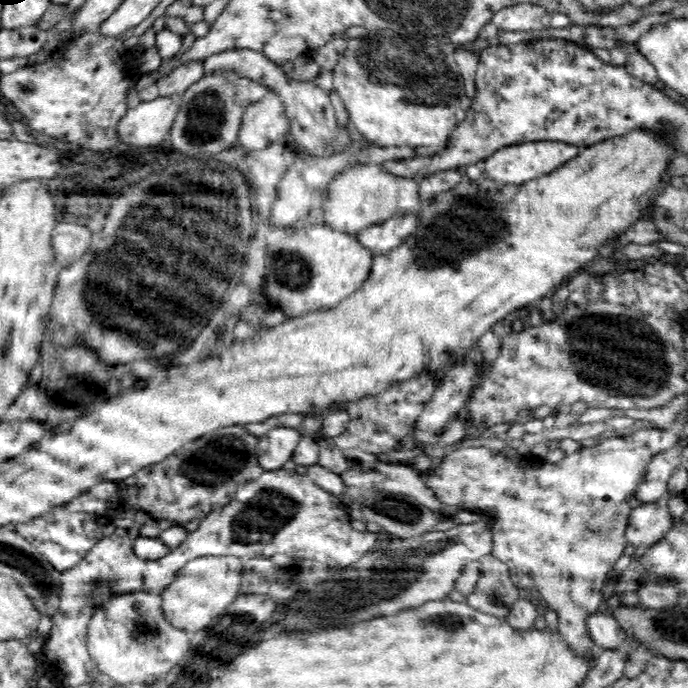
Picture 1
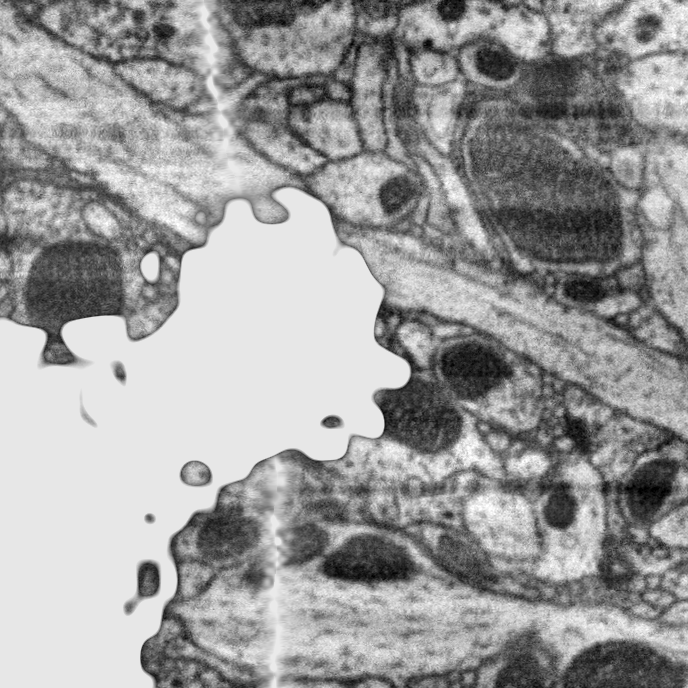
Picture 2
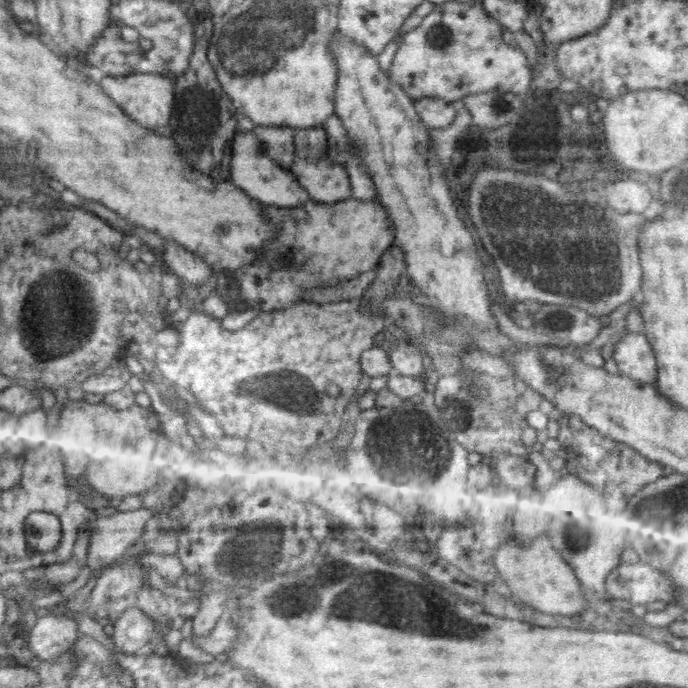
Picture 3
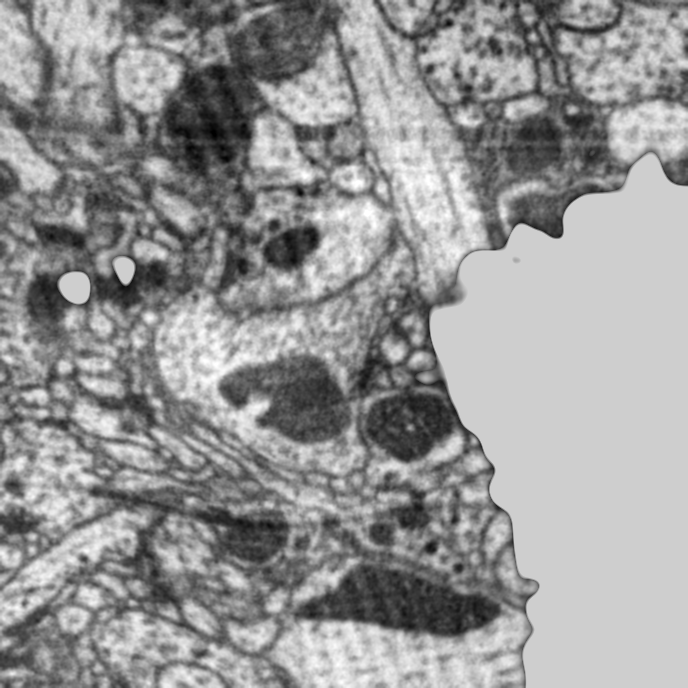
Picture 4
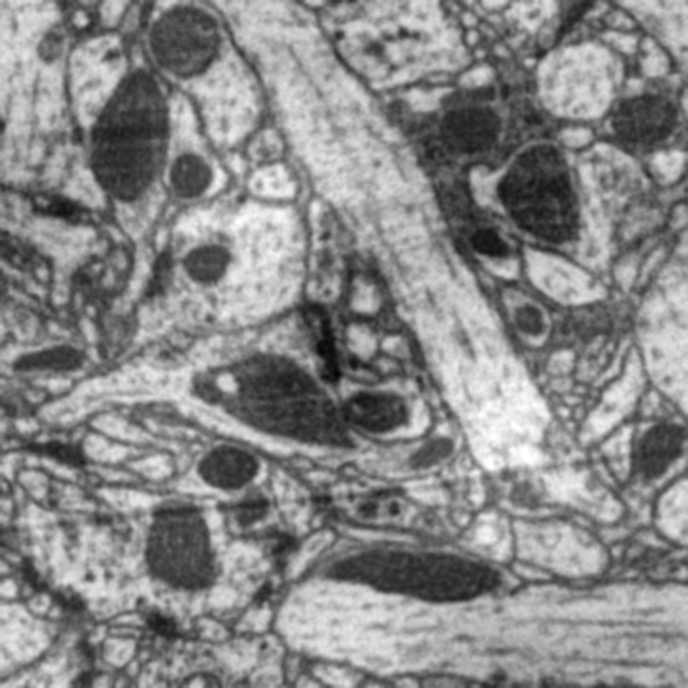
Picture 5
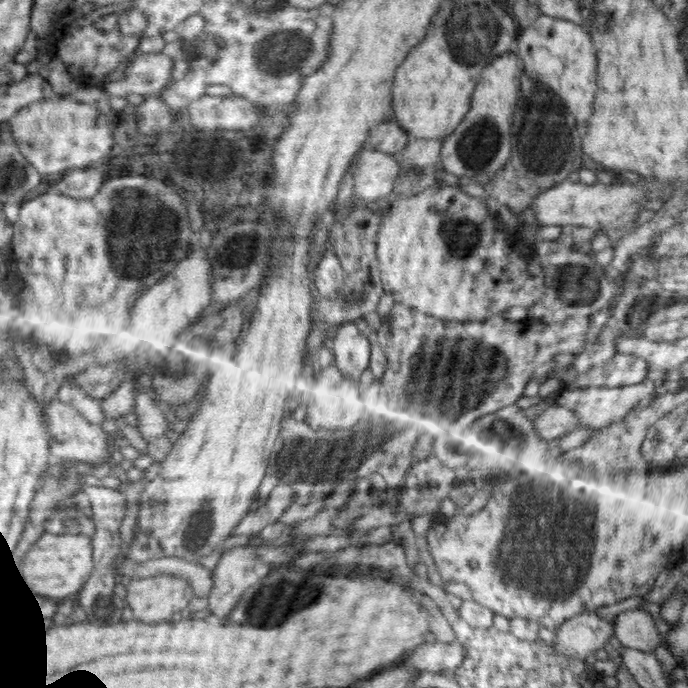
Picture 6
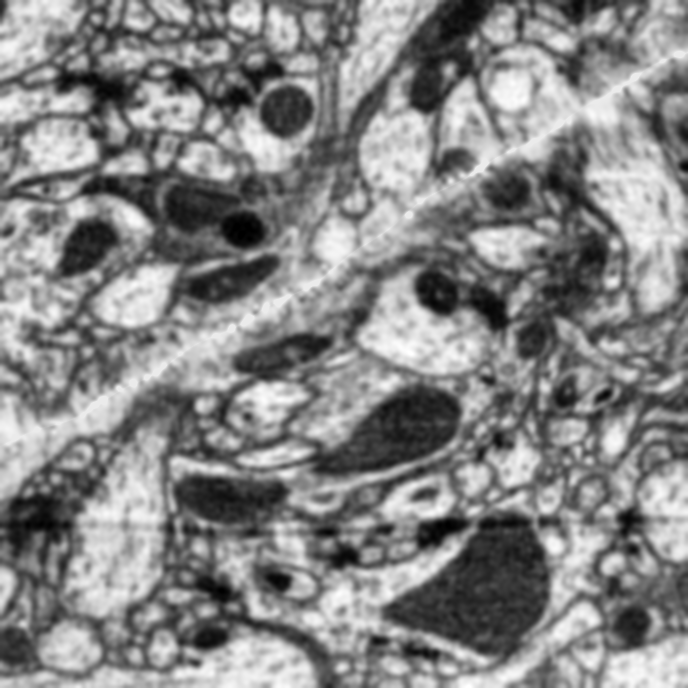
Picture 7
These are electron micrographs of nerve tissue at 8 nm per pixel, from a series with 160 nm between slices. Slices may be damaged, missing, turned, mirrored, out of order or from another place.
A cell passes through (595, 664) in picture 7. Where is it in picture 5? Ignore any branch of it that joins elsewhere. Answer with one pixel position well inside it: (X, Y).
(118, 652)

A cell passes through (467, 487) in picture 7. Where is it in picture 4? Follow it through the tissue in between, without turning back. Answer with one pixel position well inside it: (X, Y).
(129, 455)

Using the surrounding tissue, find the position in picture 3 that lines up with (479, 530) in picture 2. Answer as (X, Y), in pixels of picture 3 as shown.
(496, 568)

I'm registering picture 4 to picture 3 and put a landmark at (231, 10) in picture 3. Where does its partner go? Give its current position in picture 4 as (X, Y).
(261, 0)

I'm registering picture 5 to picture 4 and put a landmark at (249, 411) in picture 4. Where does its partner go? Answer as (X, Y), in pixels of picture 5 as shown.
(226, 399)

